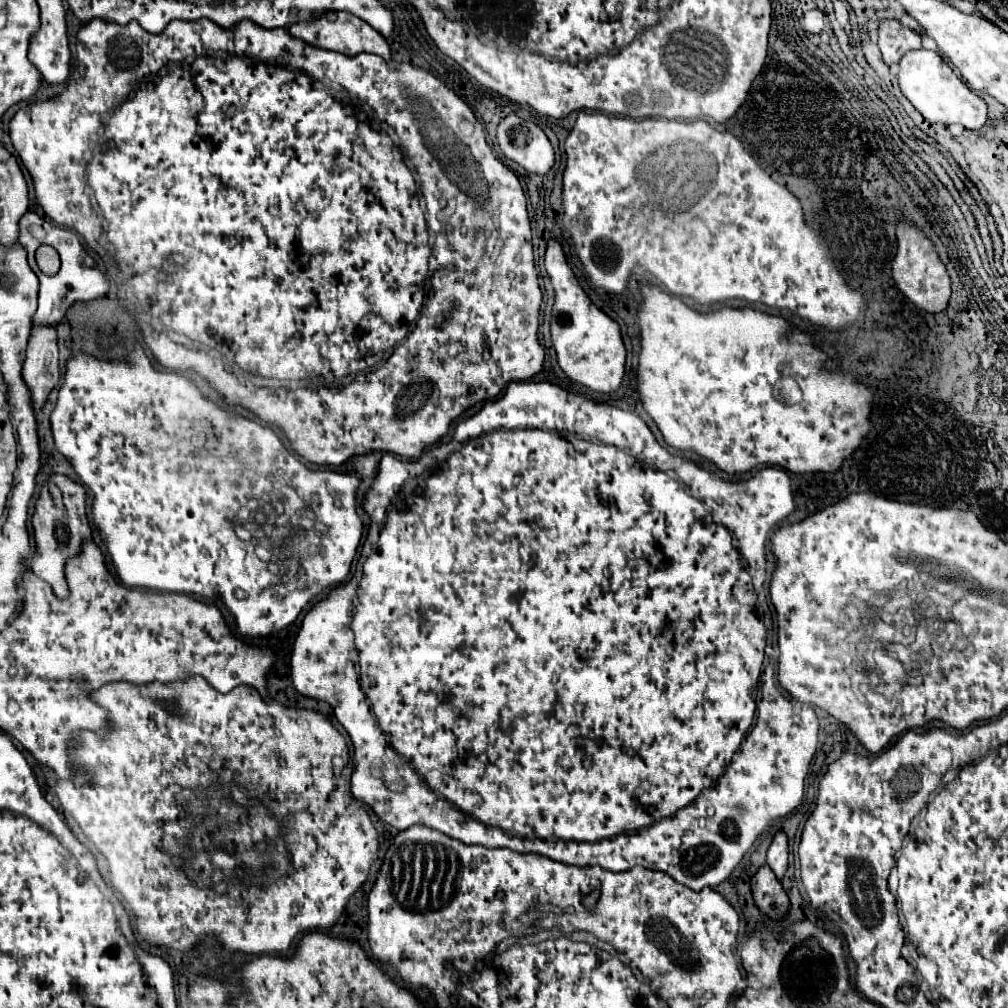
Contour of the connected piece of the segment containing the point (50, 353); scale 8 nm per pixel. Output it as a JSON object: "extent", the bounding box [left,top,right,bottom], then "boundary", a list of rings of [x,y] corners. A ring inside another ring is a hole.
{"extent":[22,328,60,412],"boundary":[[[56,328],[36,330],[36,334],[30,336],[22,378],[30,390],[34,412],[40,412],[48,400],[48,394],[60,380]]]}

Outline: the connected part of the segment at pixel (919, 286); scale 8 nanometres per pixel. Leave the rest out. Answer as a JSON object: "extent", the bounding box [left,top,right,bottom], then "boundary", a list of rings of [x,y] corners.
{"extent":[892,224,950,312],"boundary":[[[900,224],[898,226],[898,252],[892,260],[892,278],[896,288],[916,304],[916,308],[926,312],[942,312],[950,300],[950,278],[946,274],[944,264],[938,258],[932,242],[920,234],[914,226]]]}

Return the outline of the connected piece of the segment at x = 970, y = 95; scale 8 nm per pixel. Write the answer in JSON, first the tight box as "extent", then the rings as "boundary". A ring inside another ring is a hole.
{"extent":[898,50,986,130],"boundary":[[[910,50],[900,60],[898,84],[902,94],[910,100],[910,104],[928,120],[940,124],[962,124],[964,128],[976,130],[986,122],[986,102],[972,92],[956,72],[942,60],[942,56],[934,50]]]}

